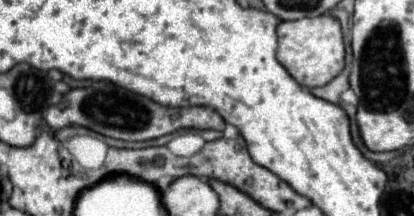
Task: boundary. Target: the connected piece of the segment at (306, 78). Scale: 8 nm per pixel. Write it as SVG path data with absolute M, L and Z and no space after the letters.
M334 16L284 20L278 24L278 62L304 88L328 84L344 68L344 42L340 22Z

